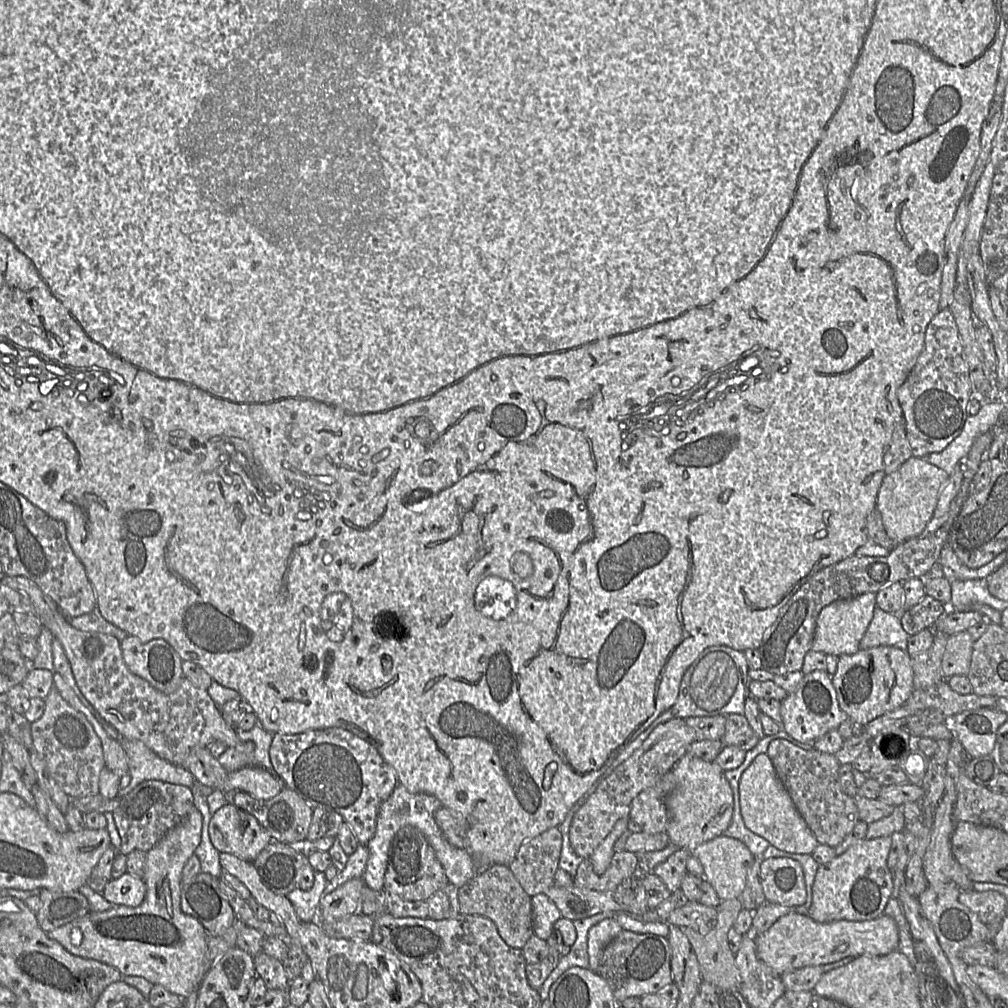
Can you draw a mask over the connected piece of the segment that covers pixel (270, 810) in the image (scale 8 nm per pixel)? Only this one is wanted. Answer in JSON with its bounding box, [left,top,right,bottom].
[231,787,313,844]

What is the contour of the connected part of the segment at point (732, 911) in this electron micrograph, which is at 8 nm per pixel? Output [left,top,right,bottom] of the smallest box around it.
[682,898,742,988]

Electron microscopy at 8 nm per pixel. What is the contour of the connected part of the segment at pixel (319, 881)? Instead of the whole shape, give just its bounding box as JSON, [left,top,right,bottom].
[286,871,328,923]

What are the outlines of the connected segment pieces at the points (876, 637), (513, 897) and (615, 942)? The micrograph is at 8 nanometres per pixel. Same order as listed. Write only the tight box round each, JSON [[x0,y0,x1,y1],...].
[[859,607,909,651],[458,864,534,949],[596,929,673,1005]]

